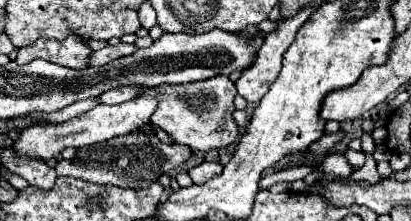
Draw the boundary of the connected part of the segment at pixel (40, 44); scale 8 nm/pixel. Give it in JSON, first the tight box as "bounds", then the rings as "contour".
{"bounds":[16,36,90,68],"contour":[[[68,36],[66,40],[36,40],[30,46],[24,46],[18,50],[16,64],[26,64],[36,58],[60,64],[64,68],[84,68],[86,60],[90,56],[90,48],[86,46],[86,40]]]}

